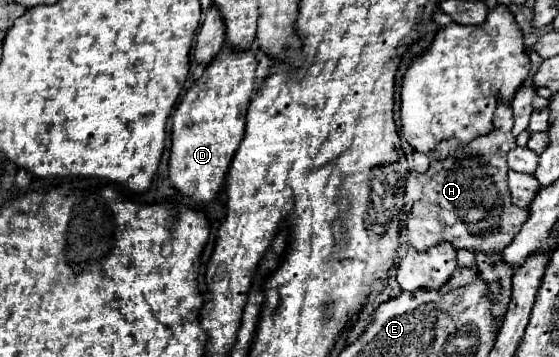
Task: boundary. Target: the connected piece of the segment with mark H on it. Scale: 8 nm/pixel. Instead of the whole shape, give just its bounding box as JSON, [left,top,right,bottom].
[403,104,529,254]

